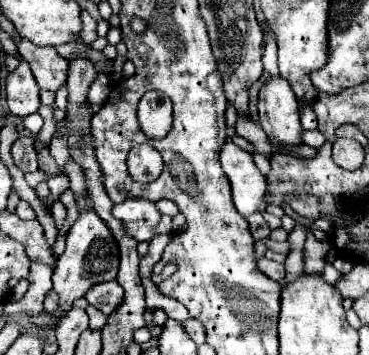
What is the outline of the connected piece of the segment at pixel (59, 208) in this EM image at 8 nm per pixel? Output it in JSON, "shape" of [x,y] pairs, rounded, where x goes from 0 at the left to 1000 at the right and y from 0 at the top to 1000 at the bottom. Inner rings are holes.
{"shape":[[[149,563],[149,569],[138,575],[138,603],[144,603],[144,614],[149,614],[149,631],[154,631],[160,654],[165,654],[165,659],[176,659],[176,648],[171,648],[171,620],[176,620],[182,586],[176,586],[160,563]]]}

